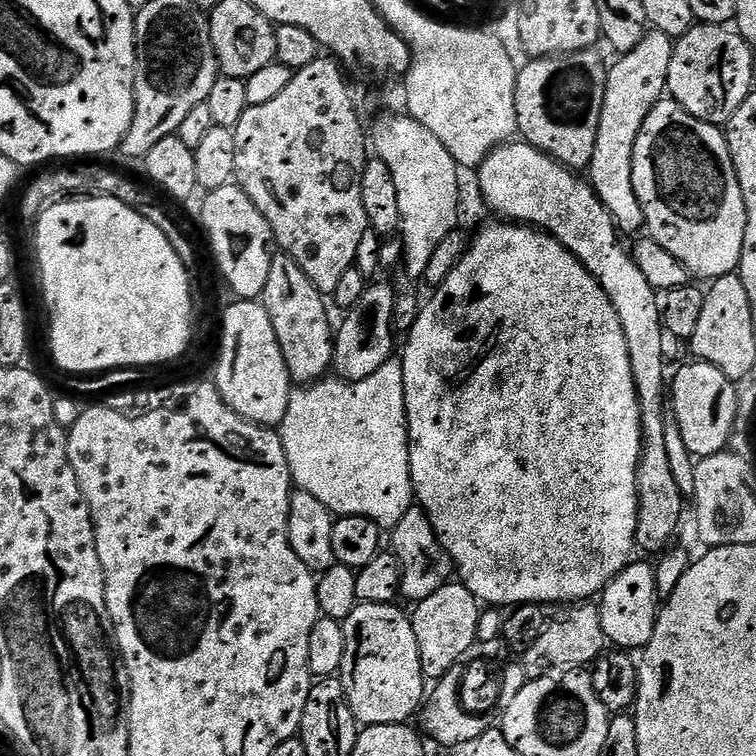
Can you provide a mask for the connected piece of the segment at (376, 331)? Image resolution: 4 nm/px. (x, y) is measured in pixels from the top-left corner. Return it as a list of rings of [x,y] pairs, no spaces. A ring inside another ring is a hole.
[[[365,291],[361,300],[347,309],[345,318],[334,332],[332,345],[332,368],[339,379],[346,381],[370,378],[388,360],[393,359],[392,332],[394,333],[394,306],[397,293]]]

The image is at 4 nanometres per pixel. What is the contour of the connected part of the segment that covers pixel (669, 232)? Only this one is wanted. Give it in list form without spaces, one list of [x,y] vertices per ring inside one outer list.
[[[662,98],[650,110],[646,122],[642,122],[638,142],[634,142],[632,177],[647,235],[697,281],[711,282],[733,275],[739,269],[746,238],[746,202],[730,158],[727,135],[717,125],[694,118],[671,98]]]

